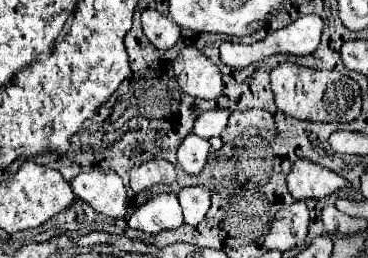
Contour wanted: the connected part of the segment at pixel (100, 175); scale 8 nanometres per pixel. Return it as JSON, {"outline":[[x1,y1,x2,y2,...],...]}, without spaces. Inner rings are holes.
{"outline":[[87,171,71,181,73,193,109,219,123,219,127,213,127,191,115,171]]}

